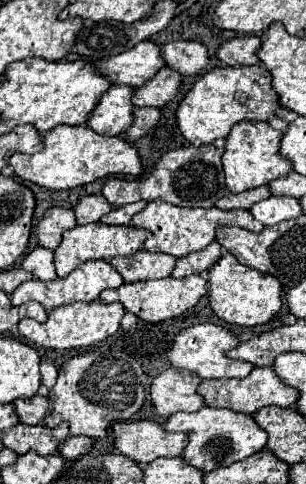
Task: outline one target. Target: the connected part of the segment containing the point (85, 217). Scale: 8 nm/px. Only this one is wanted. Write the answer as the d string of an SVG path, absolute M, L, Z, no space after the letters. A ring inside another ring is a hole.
M99 194L99 196L83 196L77 206L75 206L75 216L77 216L77 224L91 224L91 222L99 222L101 216L109 214L113 210L113 206Z

